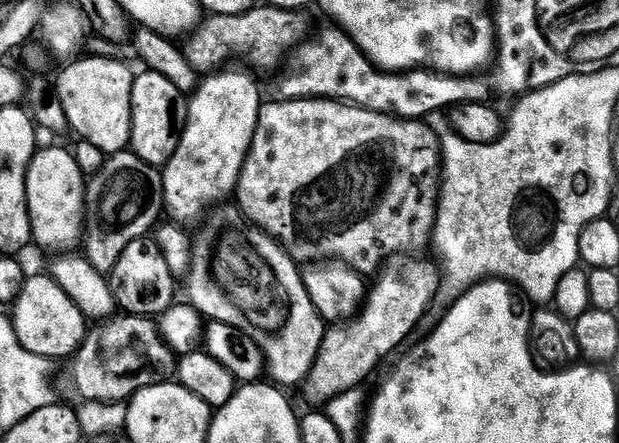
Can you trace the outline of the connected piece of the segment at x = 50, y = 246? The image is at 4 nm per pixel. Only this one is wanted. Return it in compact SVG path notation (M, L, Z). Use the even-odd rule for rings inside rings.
M43 150L36 153L27 173L27 207L31 217L31 237L43 250L71 252L85 234L87 182L79 162L67 150Z

